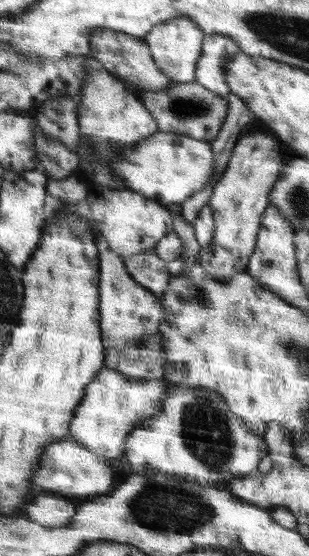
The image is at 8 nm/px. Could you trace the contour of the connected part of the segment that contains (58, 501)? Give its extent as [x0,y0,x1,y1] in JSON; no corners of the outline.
[25,494,77,528]

